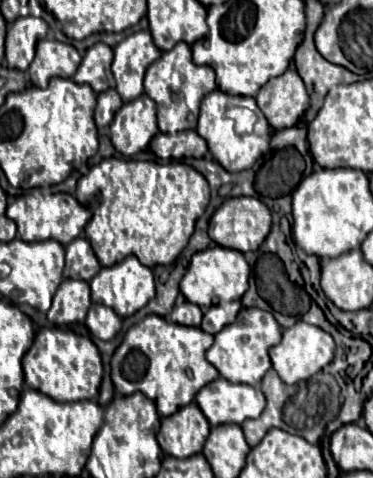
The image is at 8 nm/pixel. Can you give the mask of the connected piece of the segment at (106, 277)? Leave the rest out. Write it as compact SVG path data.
M126 256L122 262L116 262L114 266L102 268L90 280L90 288L92 288L92 300L98 304L104 304L104 306L110 306L120 318L132 316L142 306L146 306L156 294L153 271L148 266L140 264L140 260L136 256Z

